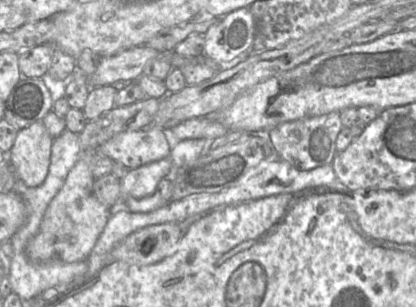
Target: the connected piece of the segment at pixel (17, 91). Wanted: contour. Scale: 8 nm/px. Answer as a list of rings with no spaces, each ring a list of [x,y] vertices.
[[[21,78],[5,105],[3,119],[17,130],[42,121],[51,111],[56,96],[42,78]]]

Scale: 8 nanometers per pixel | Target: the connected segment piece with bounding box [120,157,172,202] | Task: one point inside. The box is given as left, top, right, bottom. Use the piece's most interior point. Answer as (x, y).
(140, 182)

